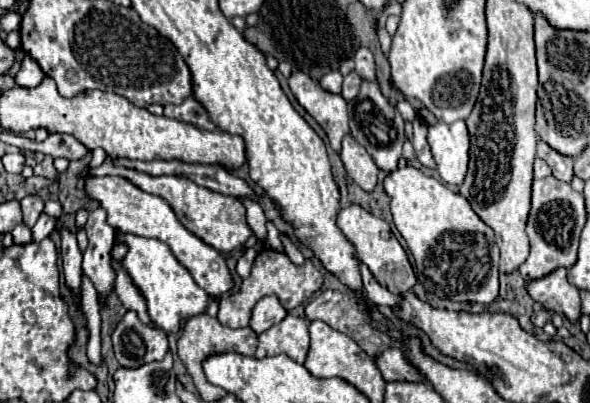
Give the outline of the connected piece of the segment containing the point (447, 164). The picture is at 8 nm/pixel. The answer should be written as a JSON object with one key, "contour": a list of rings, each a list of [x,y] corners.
{"contour":[[[439,121],[431,125],[427,141],[441,179],[449,185],[461,185],[469,163],[469,133],[465,121],[451,125]]]}

